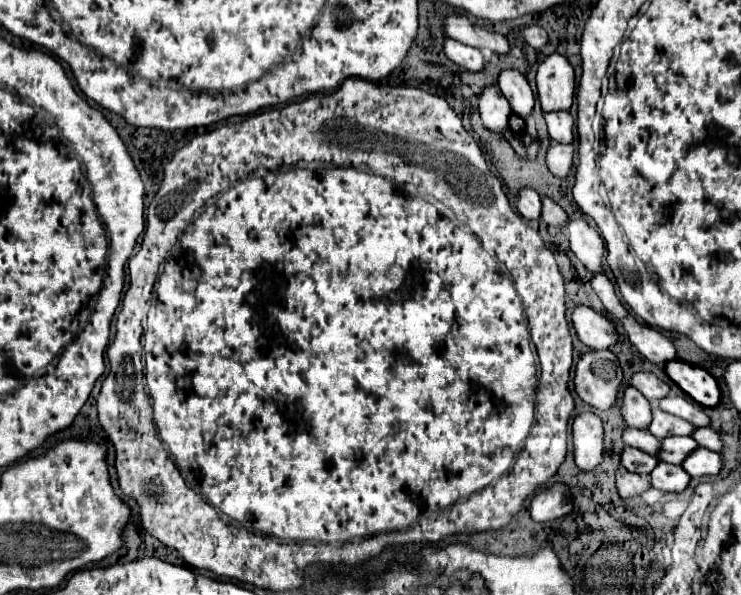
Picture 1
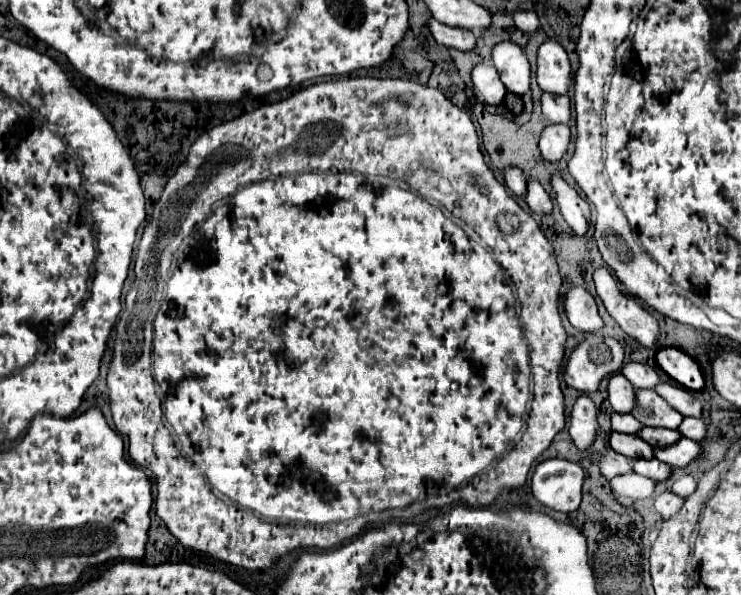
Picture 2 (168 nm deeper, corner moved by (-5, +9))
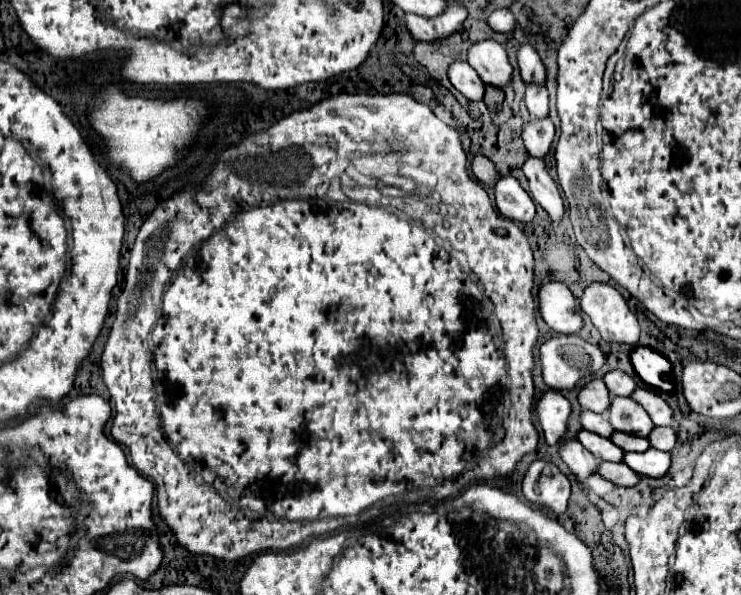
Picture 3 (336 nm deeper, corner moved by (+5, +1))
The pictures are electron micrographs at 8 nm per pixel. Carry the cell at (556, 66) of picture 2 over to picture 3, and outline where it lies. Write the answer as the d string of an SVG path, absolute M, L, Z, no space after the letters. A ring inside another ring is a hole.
M523 45L517 53L521 77L525 83L541 83L545 85L547 79L547 69L539 57L539 53L531 45Z

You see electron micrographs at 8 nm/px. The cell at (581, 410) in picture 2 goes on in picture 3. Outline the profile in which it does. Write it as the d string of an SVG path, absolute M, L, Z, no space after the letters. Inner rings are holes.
M547 391L537 403L539 425L549 445L559 445L567 433L567 421L571 417L571 403L559 391Z

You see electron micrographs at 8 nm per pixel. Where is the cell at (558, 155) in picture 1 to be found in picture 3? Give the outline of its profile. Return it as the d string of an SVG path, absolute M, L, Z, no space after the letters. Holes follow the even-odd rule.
M541 119L541 121L533 121L533 123L523 125L525 147L527 147L529 155L533 155L537 159L547 157L553 139L555 139L555 125L551 119Z

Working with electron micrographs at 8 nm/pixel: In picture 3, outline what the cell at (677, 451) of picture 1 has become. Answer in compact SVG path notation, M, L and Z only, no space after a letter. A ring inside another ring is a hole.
M615 431L613 437L611 437L613 443L617 443L623 451L647 451L651 445L649 445L649 439L645 437L637 437L637 435L627 435L627 433L619 433Z

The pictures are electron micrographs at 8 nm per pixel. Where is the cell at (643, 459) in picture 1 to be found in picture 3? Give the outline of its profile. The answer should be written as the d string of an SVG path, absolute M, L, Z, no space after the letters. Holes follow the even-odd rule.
M579 431L577 439L583 443L583 447L587 447L597 459L601 461L615 461L621 463L625 457L625 451L621 451L621 447L617 447L611 439L605 439L601 435L595 435L591 431Z

